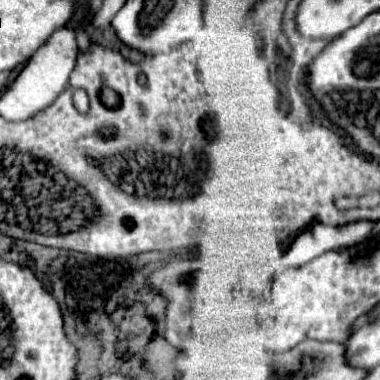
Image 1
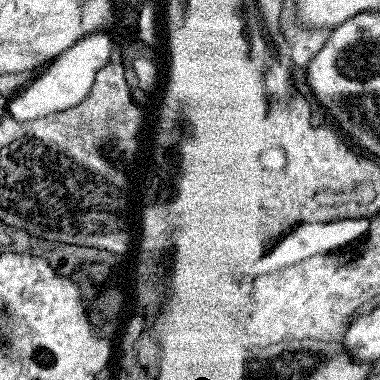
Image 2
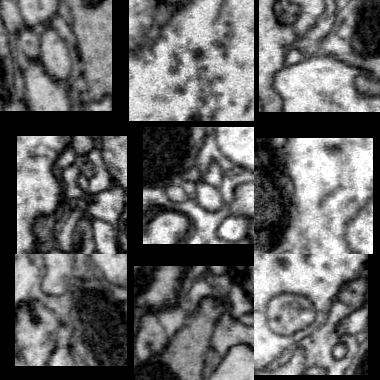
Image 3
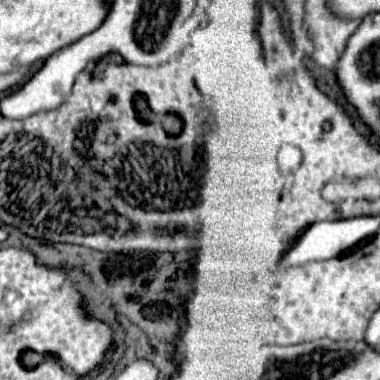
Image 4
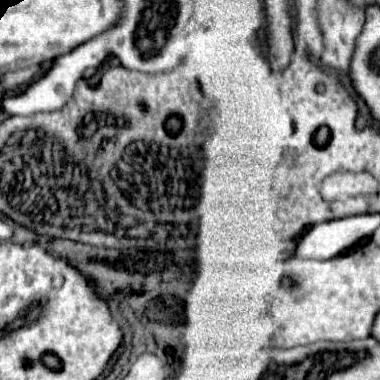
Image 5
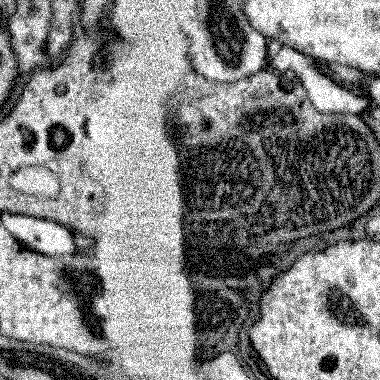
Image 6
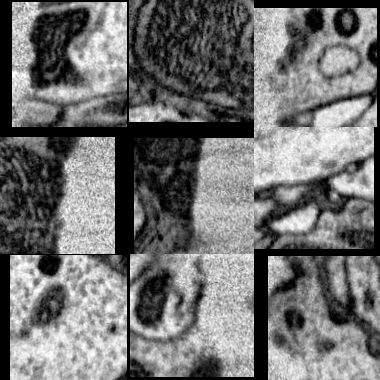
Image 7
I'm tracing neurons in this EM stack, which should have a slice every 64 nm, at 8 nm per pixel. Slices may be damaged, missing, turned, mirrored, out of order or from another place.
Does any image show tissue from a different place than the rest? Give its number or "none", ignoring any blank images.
3

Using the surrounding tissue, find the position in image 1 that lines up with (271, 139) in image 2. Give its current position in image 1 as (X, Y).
(286, 139)

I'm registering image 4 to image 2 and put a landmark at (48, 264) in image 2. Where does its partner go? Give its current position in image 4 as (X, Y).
(32, 264)

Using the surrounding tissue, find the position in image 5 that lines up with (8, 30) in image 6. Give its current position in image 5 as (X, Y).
(371, 30)

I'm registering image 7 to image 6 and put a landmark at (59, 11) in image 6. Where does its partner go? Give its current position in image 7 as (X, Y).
(334, 267)

